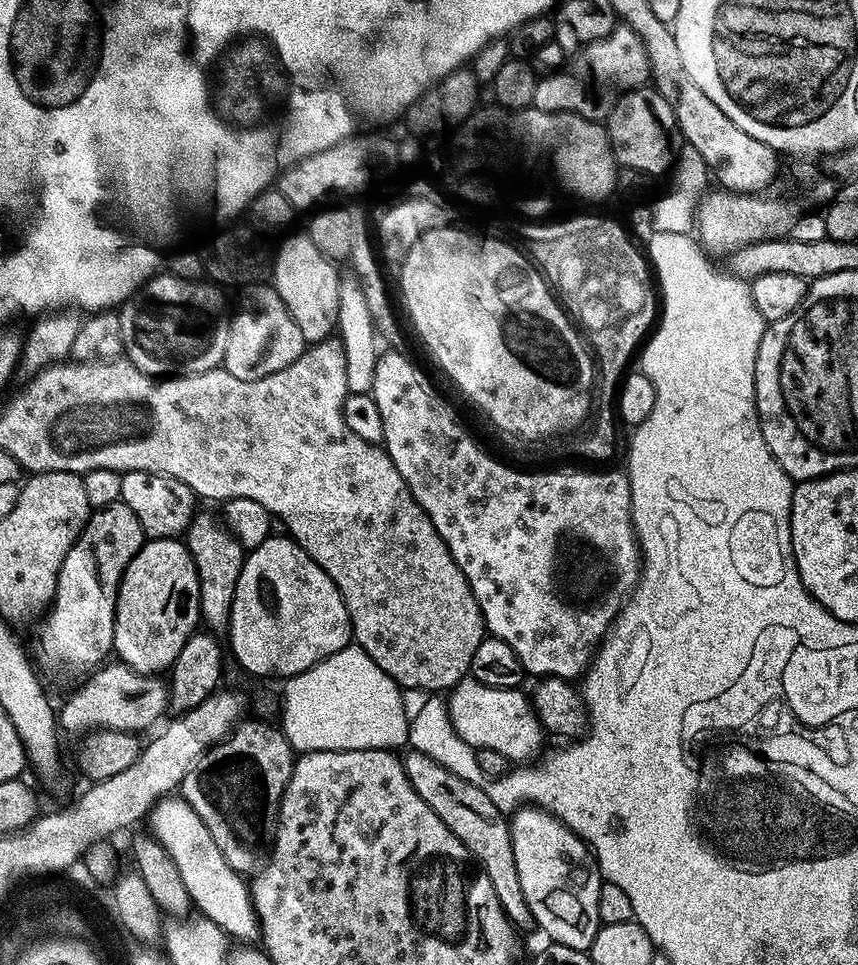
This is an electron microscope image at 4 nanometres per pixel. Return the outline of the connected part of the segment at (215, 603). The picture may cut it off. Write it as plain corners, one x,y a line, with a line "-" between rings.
204,510
197,511
188,523
186,543
198,574
200,618
203,627
213,634
224,634
228,631
234,590
238,586
238,574
242,574
246,549
227,527
222,526
217,517
216,520

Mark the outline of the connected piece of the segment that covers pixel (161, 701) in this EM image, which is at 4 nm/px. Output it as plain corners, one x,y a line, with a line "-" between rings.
108,662
97,667
88,677
89,680
58,708
58,724
61,729
68,732
91,733
97,729
108,729
110,731
129,732
143,734
147,728
152,728
156,723
161,723
160,715
168,708
168,685
156,674
145,674
135,672
126,664
119,662

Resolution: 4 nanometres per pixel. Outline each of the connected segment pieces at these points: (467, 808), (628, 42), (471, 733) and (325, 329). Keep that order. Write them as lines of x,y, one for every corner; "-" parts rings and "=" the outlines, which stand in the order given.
408,750
408,753
403,753
402,759
406,778
410,778
410,786
414,786
422,802
426,802
426,806
430,806
430,810
434,810
434,814
438,814
442,822
446,822
446,830
450,830
450,834
454,834
454,838
458,838
458,842
466,846
480,871
486,874
486,878
490,878
494,894
498,894
498,902
508,915
512,927
521,933
535,933
536,919
530,906
524,901
522,882
518,882
518,866
514,866
512,829
498,806
490,802
487,791
479,783
458,778
458,774
446,770
446,766
434,762
434,758
421,752
=
617,26
609,36
585,44
560,71
540,76
534,86
531,107
543,112
569,112
587,120
604,122
625,92
645,87
649,80
648,58
642,38
627,26
=
465,678
451,689
447,697
448,721
452,723
452,729
456,731
458,738
462,738
462,742
466,742
473,750
498,750
498,754
502,754
510,762
531,761
541,755
540,743
546,739
546,733
540,727
536,711
532,709
531,699
522,693
520,688
495,688
=
308,235
292,236
280,249
275,249
270,264
270,284
282,298
290,318
302,330
302,338
309,345
329,339
337,331
339,318
339,296
341,274
336,273
337,265
324,257
322,250
314,246

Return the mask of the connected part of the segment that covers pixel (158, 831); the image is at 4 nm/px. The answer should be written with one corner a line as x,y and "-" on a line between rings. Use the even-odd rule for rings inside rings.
165,798
153,805
146,817
146,824
152,827
149,828
151,835
155,836
156,841
170,854
170,858
174,860
174,866
178,866
178,874
182,874
182,882
186,882
186,890
190,894
193,905
197,909
200,907
201,913
199,912
199,915
205,920
214,921
218,927
224,930
225,935
233,941
259,941
261,939
260,919
256,917
256,908
252,905
252,896
245,877
241,873
235,872
226,862
226,858
220,856
220,853
210,843
208,831
203,826
192,828
193,821
188,819
188,817
192,816
192,807
182,798
176,799
177,801
172,799
176,798
-
179,812
186,816
189,821
184,820
179,824

